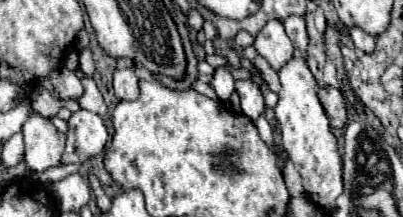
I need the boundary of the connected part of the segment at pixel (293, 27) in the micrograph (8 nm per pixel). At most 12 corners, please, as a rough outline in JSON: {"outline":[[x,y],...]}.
{"outline":[[302,16],[284,20],[286,34],[306,54],[308,34]]}

